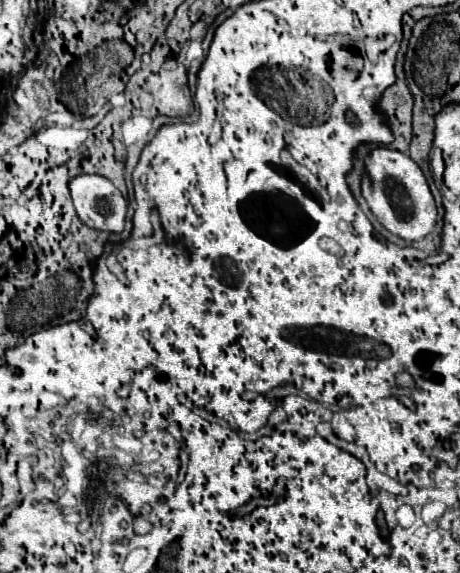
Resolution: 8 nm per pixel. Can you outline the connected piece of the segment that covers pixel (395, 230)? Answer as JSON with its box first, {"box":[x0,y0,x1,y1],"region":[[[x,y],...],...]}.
{"box":[362,146,436,240],"region":[[[378,146],[370,152],[370,164],[364,166],[366,176],[362,178],[362,196],[366,198],[372,214],[392,234],[404,240],[424,238],[436,222],[436,204],[426,184],[420,166],[404,152]]]}

